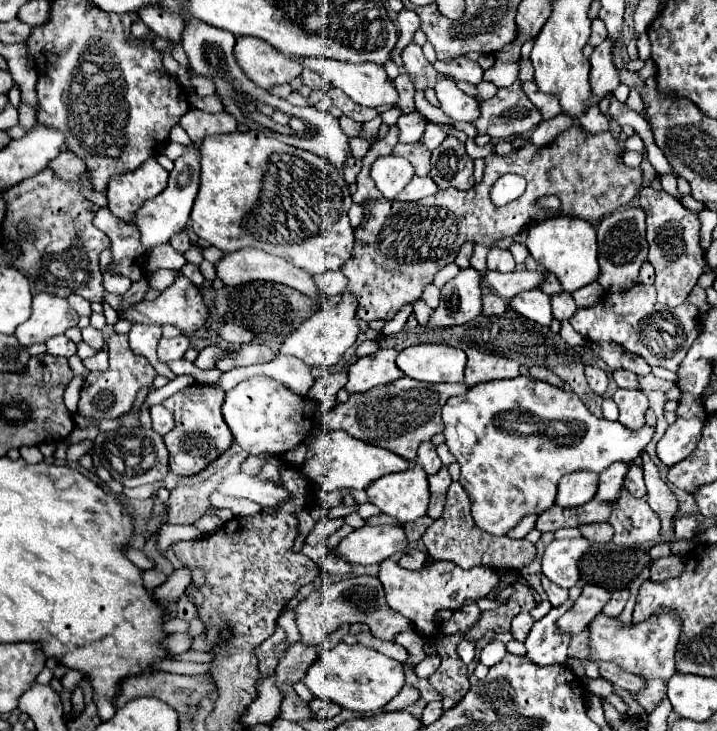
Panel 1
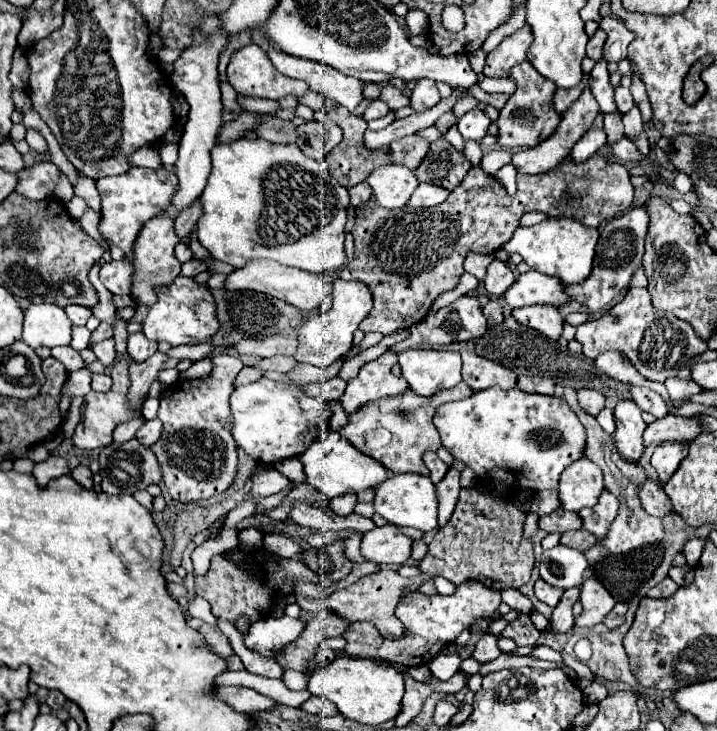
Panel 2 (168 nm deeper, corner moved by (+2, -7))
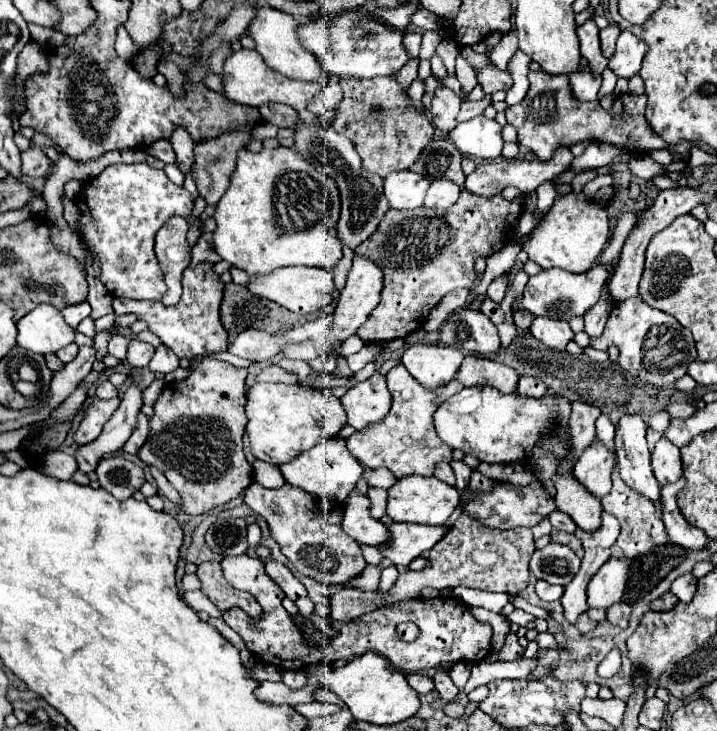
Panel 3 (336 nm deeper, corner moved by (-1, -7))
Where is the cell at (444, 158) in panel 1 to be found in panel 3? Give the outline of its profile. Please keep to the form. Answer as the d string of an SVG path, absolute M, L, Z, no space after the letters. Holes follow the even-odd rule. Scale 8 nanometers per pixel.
M438 138L438 140L432 140L420 152L418 160L410 170L426 176L428 180L446 178L462 186L466 176L462 174L460 160L462 160L462 154L458 152L458 148L454 148L454 142L446 138Z

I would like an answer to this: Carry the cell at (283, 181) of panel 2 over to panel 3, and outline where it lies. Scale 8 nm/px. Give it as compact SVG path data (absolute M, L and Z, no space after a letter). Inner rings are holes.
M242 148L238 152L236 172L230 178L230 188L220 198L214 212L214 220L218 224L214 230L214 250L222 256L222 260L230 262L234 268L248 272L250 276L264 276L282 266L320 266L334 270L336 262L342 258L342 244L338 244L334 232L338 216L340 196L334 180L322 176L292 148L264 148L258 154Z

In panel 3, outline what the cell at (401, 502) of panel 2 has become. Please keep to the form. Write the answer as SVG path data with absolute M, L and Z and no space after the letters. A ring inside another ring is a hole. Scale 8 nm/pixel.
M406 476L400 478L390 490L388 490L388 516L394 522L416 522L416 524L430 524L438 526L444 524L450 514L460 504L460 492L446 482L438 480L436 476L422 478L422 476Z

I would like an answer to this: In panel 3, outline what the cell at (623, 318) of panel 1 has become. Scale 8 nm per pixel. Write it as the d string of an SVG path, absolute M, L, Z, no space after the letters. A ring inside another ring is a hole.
M640 296L616 304L608 316L604 334L598 340L592 340L592 348L598 350L606 350L610 344L620 350L620 368L658 388L672 386L686 374L690 360L696 360L696 346L690 330L682 328L682 324L678 324L678 320L670 318L666 312L650 308Z

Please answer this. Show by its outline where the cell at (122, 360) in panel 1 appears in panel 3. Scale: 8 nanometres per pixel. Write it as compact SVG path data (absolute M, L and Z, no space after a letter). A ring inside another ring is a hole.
M96 398L96 400L86 408L84 420L80 422L78 430L74 432L76 444L82 446L82 444L94 442L94 440L100 436L104 424L106 424L106 422L110 420L110 416L116 412L118 404L120 404L120 398L112 398L112 400L98 400L98 398Z

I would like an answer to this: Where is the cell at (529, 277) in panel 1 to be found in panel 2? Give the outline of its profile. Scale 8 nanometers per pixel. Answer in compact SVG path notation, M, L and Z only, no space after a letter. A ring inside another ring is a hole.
M537 270L521 274L503 294L509 308L523 308L531 304L553 304L561 306L569 300L563 292L563 284L555 276L545 276Z

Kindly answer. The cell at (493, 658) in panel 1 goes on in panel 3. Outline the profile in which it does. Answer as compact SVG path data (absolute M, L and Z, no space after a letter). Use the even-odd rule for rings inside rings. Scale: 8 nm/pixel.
M466 662L454 664L454 666L450 668L450 678L452 678L452 682L456 684L456 688L458 688L460 692L464 690L464 686L466 686L466 682L468 682L468 678L470 678L470 668L472 668L472 664L466 664Z

